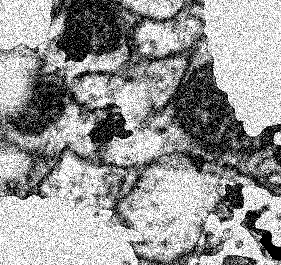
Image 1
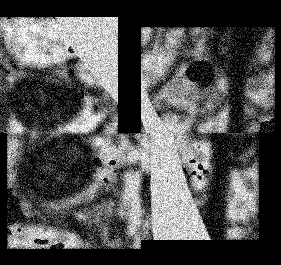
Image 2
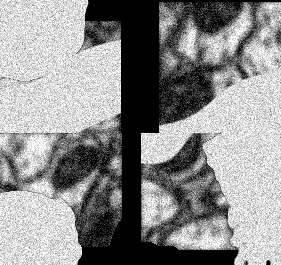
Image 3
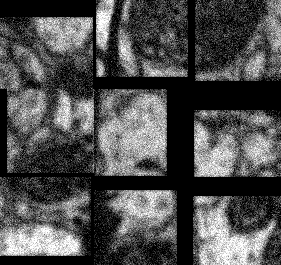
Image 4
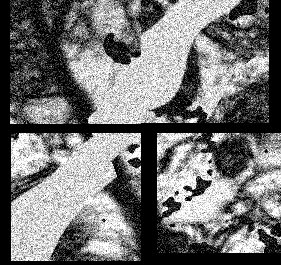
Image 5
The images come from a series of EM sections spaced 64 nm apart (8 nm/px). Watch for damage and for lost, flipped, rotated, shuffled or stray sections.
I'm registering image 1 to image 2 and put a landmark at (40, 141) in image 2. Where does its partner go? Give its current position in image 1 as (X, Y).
(44, 77)

